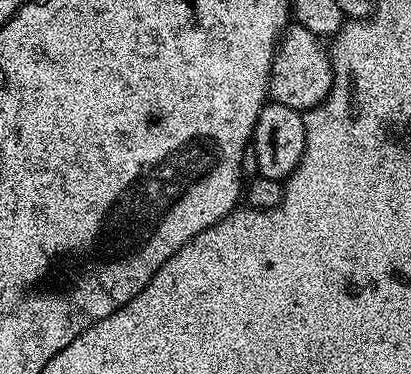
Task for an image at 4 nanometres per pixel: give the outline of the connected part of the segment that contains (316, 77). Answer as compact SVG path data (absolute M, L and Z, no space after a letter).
M288 26L275 48L275 60L271 66L270 102L289 105L289 109L306 113L327 96L332 85L331 57L324 40L304 27Z

